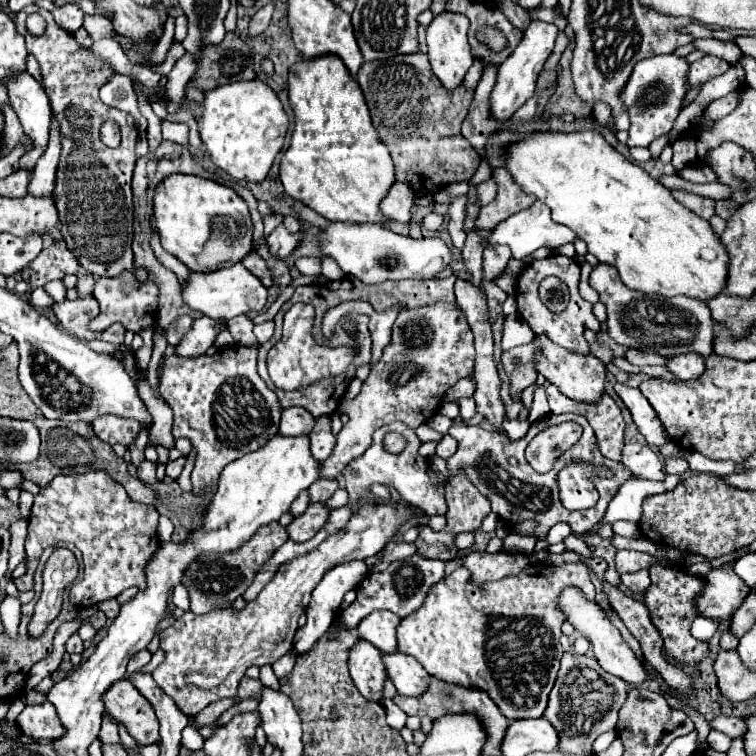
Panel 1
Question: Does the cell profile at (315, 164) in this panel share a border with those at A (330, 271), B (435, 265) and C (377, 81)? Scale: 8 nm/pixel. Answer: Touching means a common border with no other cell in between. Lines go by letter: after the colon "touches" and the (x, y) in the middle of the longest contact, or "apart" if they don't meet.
A: apart
B: touches (357, 222)
C: touches (375, 128)

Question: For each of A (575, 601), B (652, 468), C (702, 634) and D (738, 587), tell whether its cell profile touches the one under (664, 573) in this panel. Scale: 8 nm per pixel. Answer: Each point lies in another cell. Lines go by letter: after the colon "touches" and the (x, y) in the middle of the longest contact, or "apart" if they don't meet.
A: apart
B: apart
C: touches (692, 634)
D: touches (698, 596)

